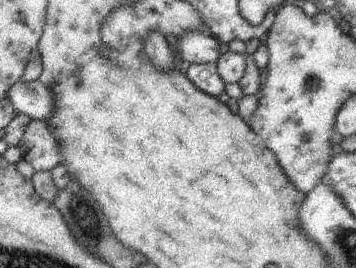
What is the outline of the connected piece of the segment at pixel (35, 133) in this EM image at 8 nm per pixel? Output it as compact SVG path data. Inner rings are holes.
M32 120L18 147L35 172L51 172L63 164L63 151L45 121Z

